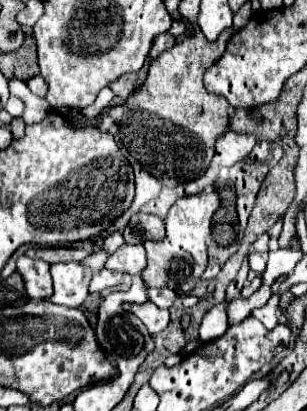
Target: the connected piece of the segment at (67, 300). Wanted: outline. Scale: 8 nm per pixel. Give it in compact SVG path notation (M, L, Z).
M57 263L51 265L53 295L45 297L51 303L65 307L81 307L87 297L87 287L91 281L91 269L79 263Z

